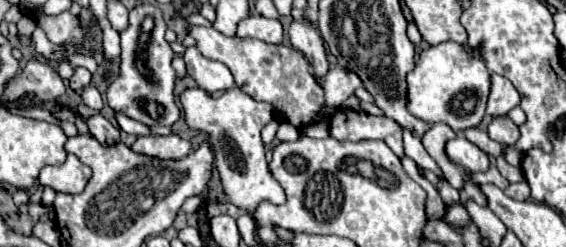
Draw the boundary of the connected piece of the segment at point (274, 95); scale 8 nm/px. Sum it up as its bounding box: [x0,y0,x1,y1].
[188,26,324,130]

